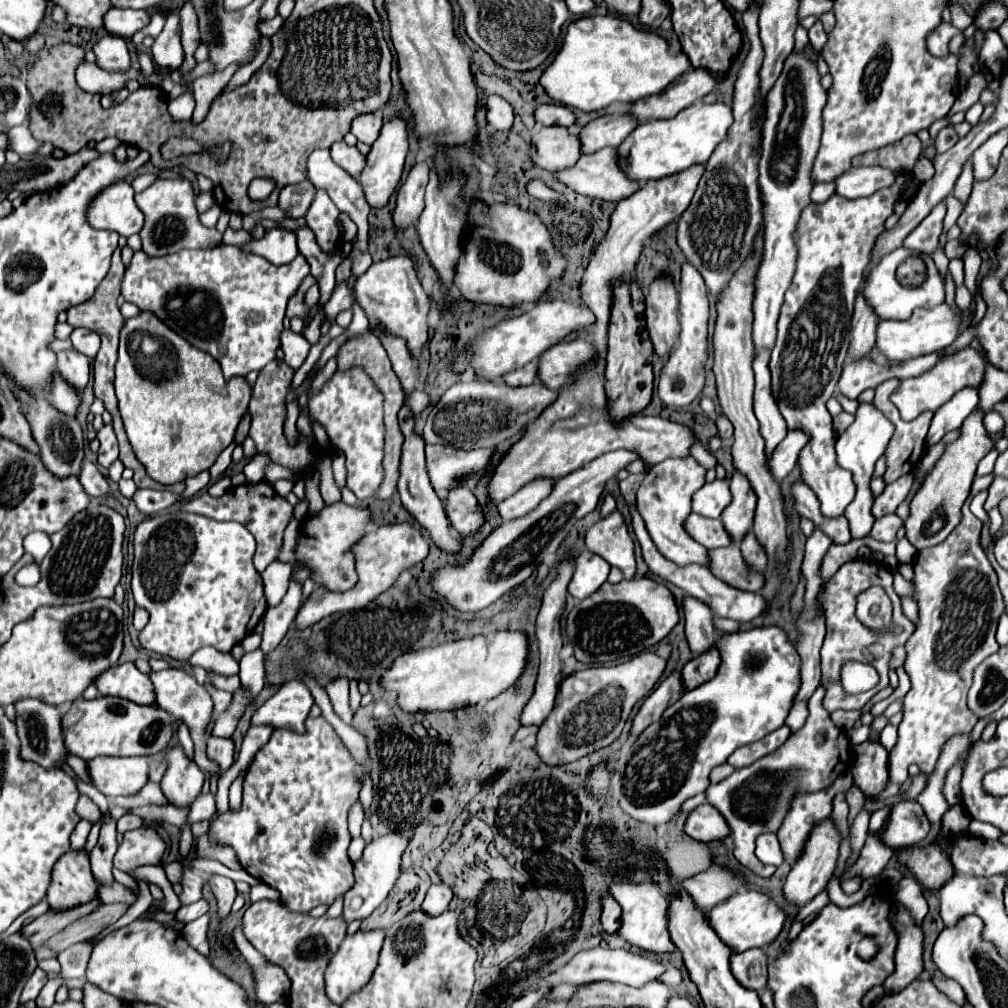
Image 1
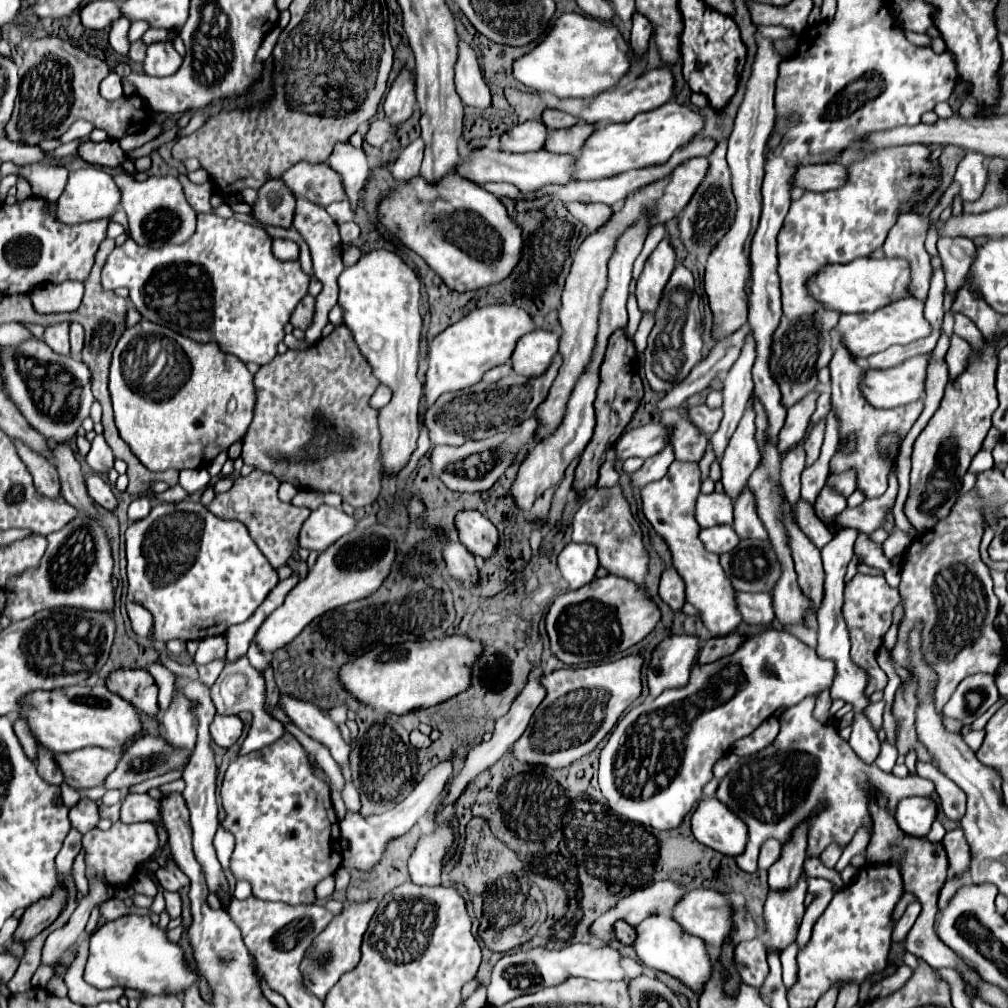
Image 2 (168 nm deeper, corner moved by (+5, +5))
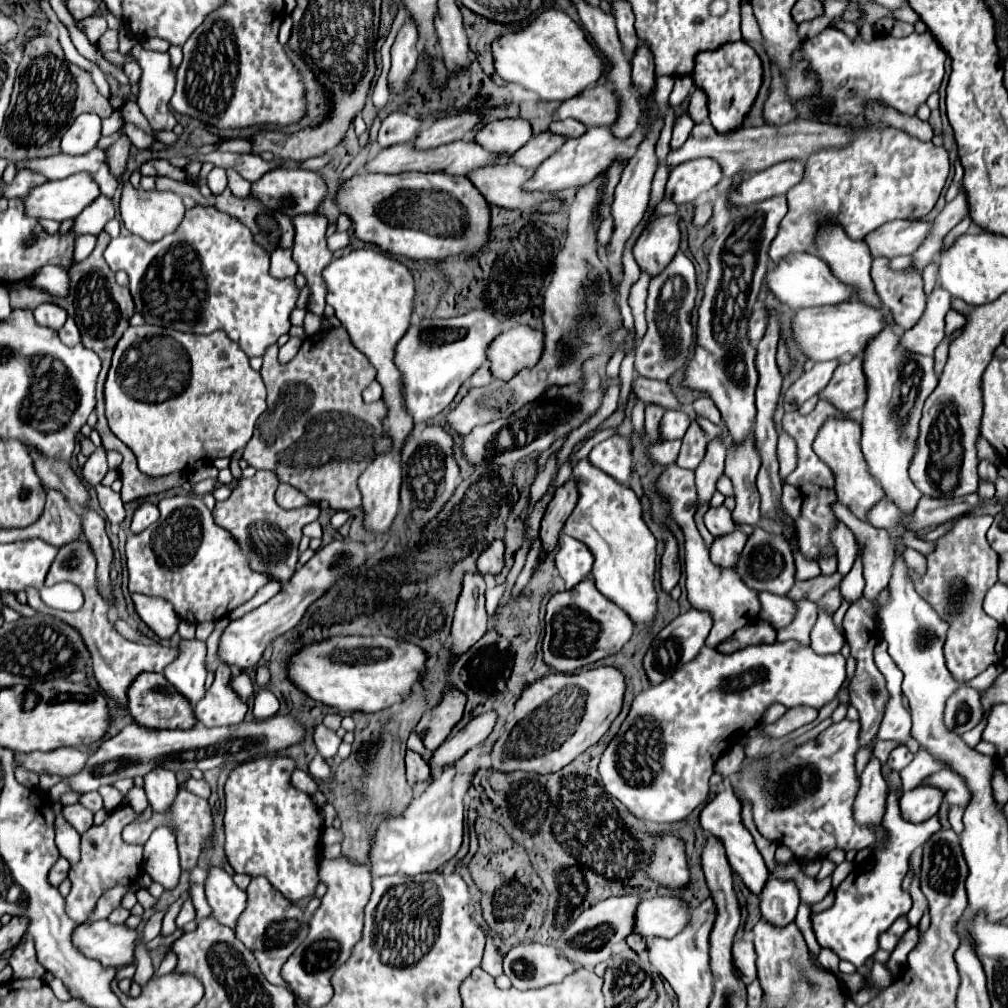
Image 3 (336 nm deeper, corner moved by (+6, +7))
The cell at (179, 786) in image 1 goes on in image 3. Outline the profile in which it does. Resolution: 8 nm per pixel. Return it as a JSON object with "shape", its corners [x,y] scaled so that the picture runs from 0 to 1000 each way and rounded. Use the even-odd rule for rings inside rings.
{"shape":[[[193,632],[193,634],[180,634],[176,644],[178,644],[178,650],[172,658],[164,662],[164,672],[193,701],[195,693],[203,689],[201,680],[205,672],[205,660],[203,660],[205,640],[203,636]]]}

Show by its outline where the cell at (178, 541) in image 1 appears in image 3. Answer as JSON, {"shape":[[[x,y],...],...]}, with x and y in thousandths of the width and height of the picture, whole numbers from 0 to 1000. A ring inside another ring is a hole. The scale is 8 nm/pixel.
{"shape":[[[174,491],[158,497],[160,513],[138,531],[126,533],[128,586],[162,592],[172,598],[178,612],[199,618],[215,616],[247,596],[267,570],[249,566],[245,553],[231,533],[217,523],[195,491]]]}

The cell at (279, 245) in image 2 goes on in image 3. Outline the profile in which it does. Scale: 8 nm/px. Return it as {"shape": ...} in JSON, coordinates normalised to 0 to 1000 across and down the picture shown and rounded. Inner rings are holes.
{"shape":[[[271,249],[267,269],[273,277],[291,277],[295,273],[295,263],[291,261],[287,249]]]}

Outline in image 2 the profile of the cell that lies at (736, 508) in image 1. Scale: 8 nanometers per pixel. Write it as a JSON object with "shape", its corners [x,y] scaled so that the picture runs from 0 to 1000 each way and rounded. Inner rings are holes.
{"shape":[[[742,402],[714,457],[716,481],[720,491],[726,493],[726,497],[730,497],[732,491],[740,485],[744,471],[752,463],[752,453],[752,441],[748,441],[748,408]]]}

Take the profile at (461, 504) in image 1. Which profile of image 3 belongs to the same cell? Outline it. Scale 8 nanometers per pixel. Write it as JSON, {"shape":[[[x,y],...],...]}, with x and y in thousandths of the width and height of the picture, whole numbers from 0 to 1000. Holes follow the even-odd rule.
{"shape":[[[493,535],[493,539],[489,539],[489,543],[485,543],[485,547],[477,549],[477,555],[473,559],[475,566],[479,570],[493,570],[493,568],[497,568],[499,561],[501,561],[499,551],[501,551],[501,541],[499,541],[499,537]]]}

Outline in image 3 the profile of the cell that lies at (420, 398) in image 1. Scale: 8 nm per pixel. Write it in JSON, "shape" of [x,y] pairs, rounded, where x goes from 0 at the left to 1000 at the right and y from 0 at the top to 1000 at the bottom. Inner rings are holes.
{"shape":[[[370,378],[362,388],[360,388],[360,398],[362,400],[370,400],[374,396],[378,396],[378,390],[380,390],[380,384],[376,378]]]}

